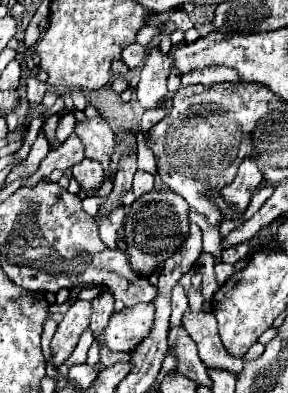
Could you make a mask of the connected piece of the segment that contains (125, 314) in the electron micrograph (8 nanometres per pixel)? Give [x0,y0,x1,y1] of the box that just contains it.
[100,305,154,353]

